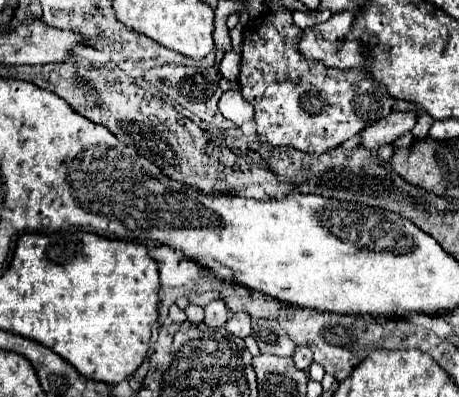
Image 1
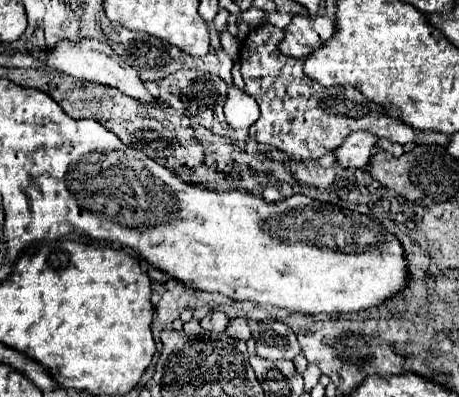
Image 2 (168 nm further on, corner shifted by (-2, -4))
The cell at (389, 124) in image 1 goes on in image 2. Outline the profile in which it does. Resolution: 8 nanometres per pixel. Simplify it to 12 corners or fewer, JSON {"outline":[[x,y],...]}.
{"outline":[[366,131],[352,133],[336,149],[346,169],[366,169],[376,143]]}

